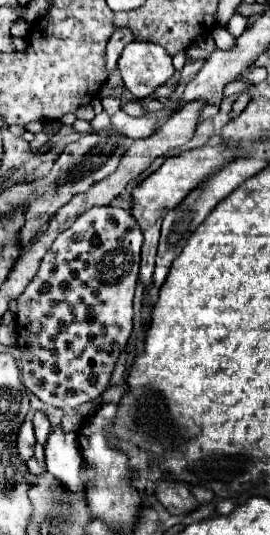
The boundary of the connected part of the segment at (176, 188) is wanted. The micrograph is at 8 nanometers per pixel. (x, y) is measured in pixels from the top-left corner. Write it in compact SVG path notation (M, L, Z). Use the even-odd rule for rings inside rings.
M225 144L203 146L203 148L189 150L189 152L181 152L177 156L167 158L159 170L155 170L149 178L145 178L141 184L137 184L133 188L131 214L139 222L139 226L143 230L143 236L145 236L145 242L143 242L143 248L141 248L141 272L139 272L139 278L145 282L145 288L149 286L149 282L153 278L153 266L155 266L155 254L157 254L157 244L159 244L161 222L163 222L167 210L175 208L199 182L209 178L209 174L213 174L217 168L231 162L231 158L233 158L233 150L229 146L225 146Z

